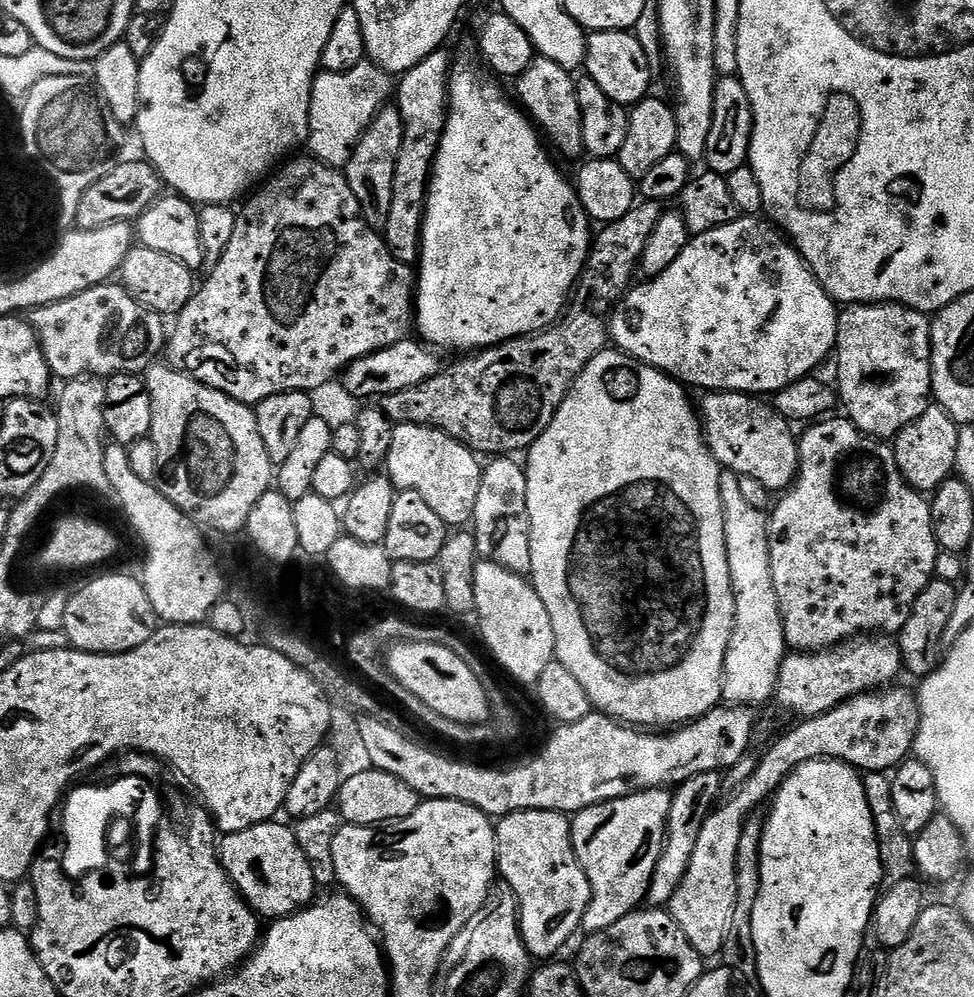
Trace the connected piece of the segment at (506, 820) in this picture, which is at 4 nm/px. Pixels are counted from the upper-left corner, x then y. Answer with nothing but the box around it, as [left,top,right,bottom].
[496,810,592,958]

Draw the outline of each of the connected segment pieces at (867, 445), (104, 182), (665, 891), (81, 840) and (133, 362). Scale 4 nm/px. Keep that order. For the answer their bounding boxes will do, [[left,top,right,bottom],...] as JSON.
[[768,418,942,652],[75,159,162,231],[646,772,722,909],[60,775,164,879],[26,282,166,382]]

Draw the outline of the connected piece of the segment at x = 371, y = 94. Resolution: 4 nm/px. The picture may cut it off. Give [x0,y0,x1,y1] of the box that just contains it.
[306,62,394,170]

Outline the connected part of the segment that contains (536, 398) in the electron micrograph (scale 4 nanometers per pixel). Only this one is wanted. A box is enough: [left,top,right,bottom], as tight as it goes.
[382,202,662,458]

